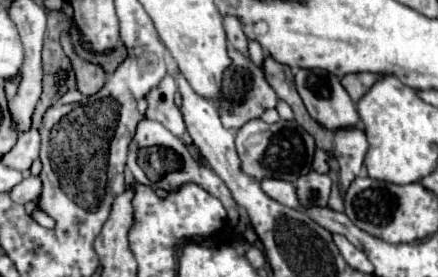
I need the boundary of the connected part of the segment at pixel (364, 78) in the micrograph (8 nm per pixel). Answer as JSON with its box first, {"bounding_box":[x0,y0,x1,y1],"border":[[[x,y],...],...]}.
{"bounding_box":[341,73,379,103],"border":[[[351,73],[351,75],[345,75],[345,77],[341,79],[341,83],[343,83],[343,87],[347,89],[349,97],[357,103],[357,101],[361,99],[361,95],[367,93],[369,87],[371,87],[377,79],[379,79],[379,75],[375,75],[375,73]]]}

